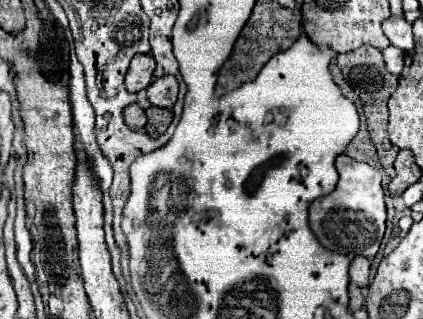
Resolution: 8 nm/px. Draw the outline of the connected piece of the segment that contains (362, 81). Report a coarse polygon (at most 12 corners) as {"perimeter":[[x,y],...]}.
{"perimeter":[[371,45],[337,55],[359,95],[371,141],[389,177],[399,153],[387,137],[387,99],[397,89]]}

